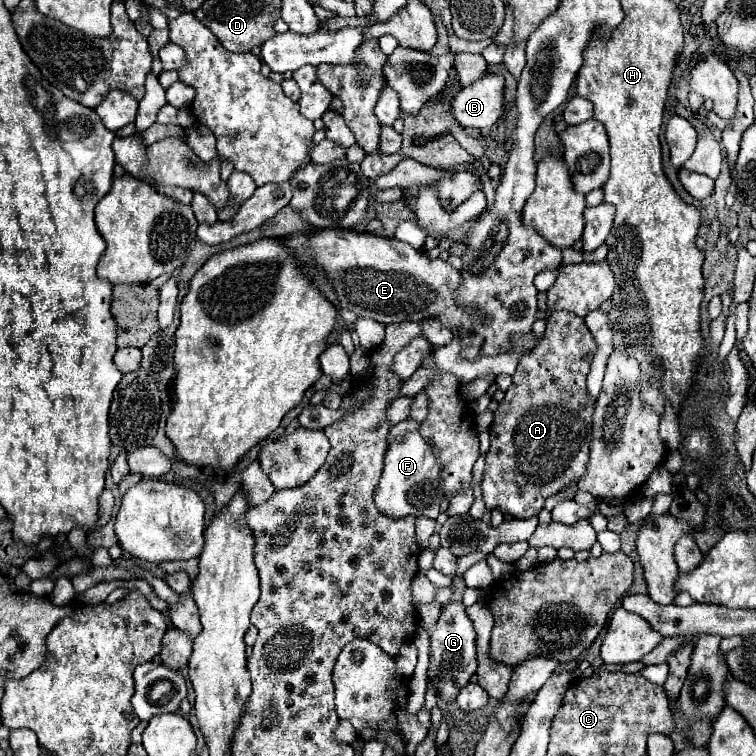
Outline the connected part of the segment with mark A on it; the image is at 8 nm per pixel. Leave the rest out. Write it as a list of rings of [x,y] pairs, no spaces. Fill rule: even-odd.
[[[562,310],[550,314],[544,338],[530,354],[520,358],[514,382],[504,394],[504,400],[500,402],[500,408],[496,410],[494,422],[490,426],[492,442],[486,454],[486,470],[482,480],[482,498],[490,512],[500,510],[502,514],[510,514],[514,518],[530,518],[544,508],[544,500],[548,496],[582,478],[592,438],[594,402],[586,392],[586,374],[590,370],[594,352],[596,342],[584,320],[572,312]]]

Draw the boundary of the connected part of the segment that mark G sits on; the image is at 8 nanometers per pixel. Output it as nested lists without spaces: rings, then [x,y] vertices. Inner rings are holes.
[[[452,602],[442,606],[440,620],[436,622],[430,636],[430,678],[436,686],[436,694],[444,700],[454,700],[462,686],[470,682],[476,674],[476,648],[474,648],[474,626],[466,616],[462,602]]]

